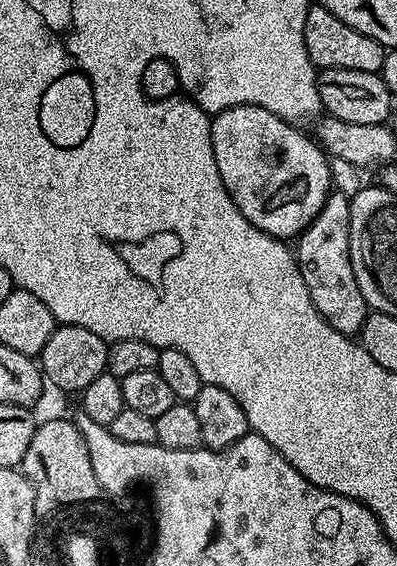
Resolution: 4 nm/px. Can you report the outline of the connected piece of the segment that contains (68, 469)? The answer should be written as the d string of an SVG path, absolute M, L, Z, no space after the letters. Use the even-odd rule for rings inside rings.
M48 419L39 424L30 437L30 449L22 464L26 478L34 485L36 498L41 504L53 505L64 503L64 500L77 500L80 504L91 502L91 495L98 500L102 492L98 477L94 477L94 465L90 465L90 453L86 441L77 429L75 422L69 419Z

